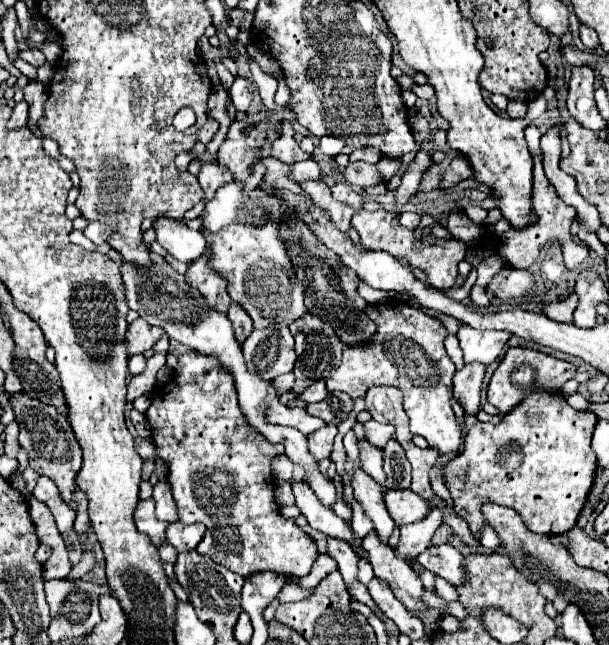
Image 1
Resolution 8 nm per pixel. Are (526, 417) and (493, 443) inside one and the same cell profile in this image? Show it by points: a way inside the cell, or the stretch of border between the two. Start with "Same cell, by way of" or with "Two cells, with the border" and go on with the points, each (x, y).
Same cell, by way of (509, 433)

